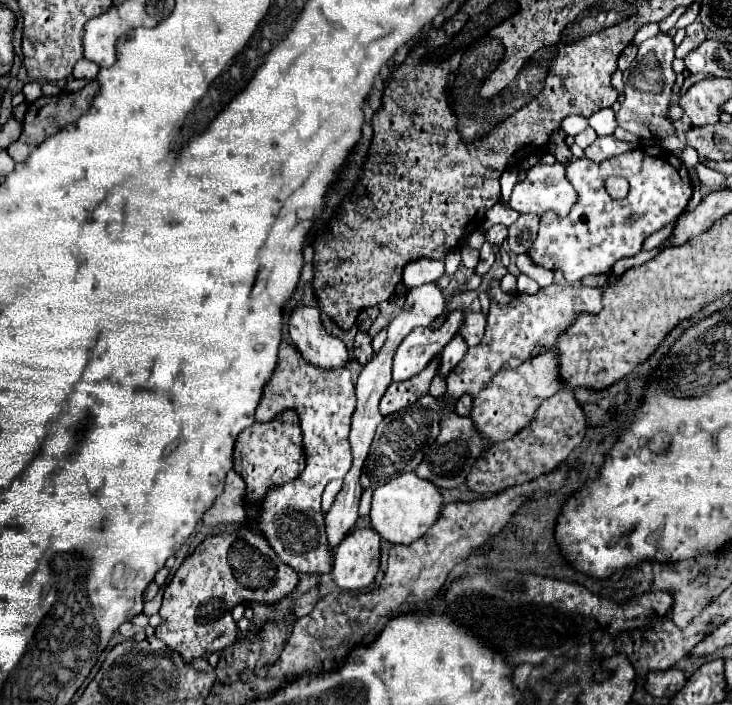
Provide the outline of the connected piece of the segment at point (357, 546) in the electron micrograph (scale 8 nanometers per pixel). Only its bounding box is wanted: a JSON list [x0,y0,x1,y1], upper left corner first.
[333,528,381,590]

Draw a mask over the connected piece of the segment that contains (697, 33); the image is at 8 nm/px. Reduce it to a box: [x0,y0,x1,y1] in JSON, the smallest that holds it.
[677,22,707,58]

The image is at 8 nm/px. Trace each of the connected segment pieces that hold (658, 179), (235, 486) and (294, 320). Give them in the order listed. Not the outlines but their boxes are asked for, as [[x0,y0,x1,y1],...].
[[529,146,693,282],[203,470,247,526],[289,306,349,368]]

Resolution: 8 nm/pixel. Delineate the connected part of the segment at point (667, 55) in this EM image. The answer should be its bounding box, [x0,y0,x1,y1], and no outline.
[617,32,677,140]

